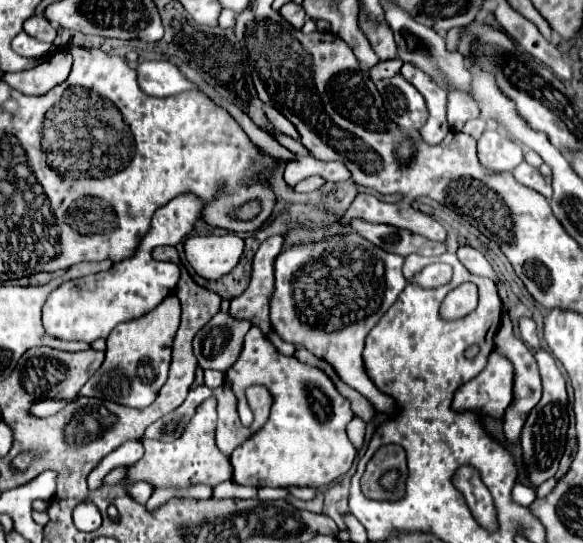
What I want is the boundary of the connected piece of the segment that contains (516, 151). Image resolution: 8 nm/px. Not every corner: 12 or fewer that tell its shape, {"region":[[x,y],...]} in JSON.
{"region":[[496,129],[478,141],[482,167],[512,171],[524,161],[522,147]]}

